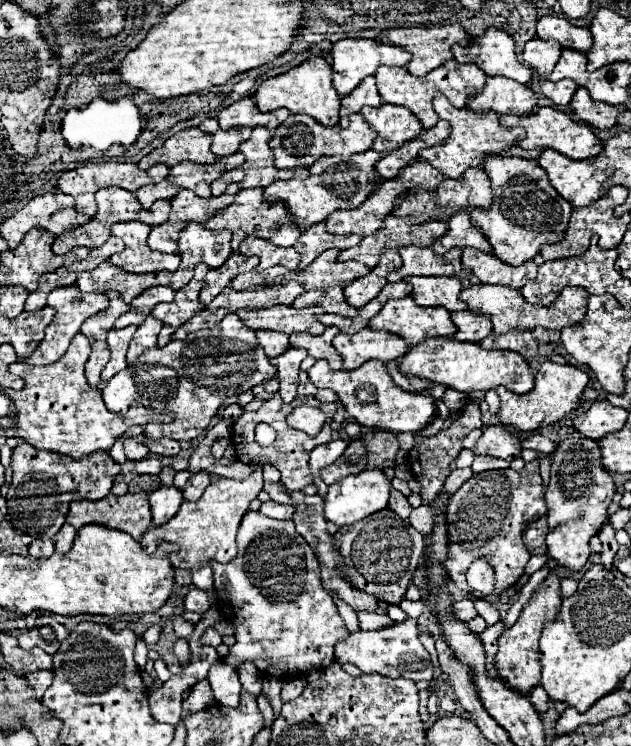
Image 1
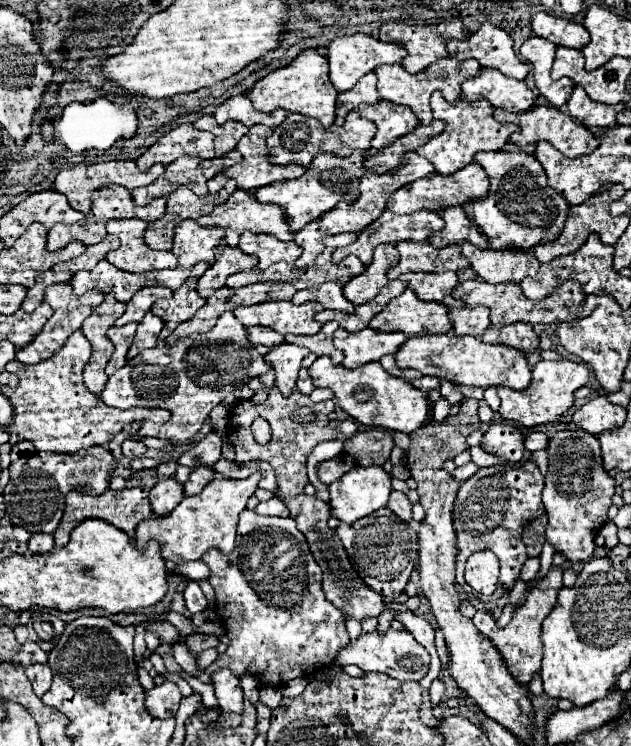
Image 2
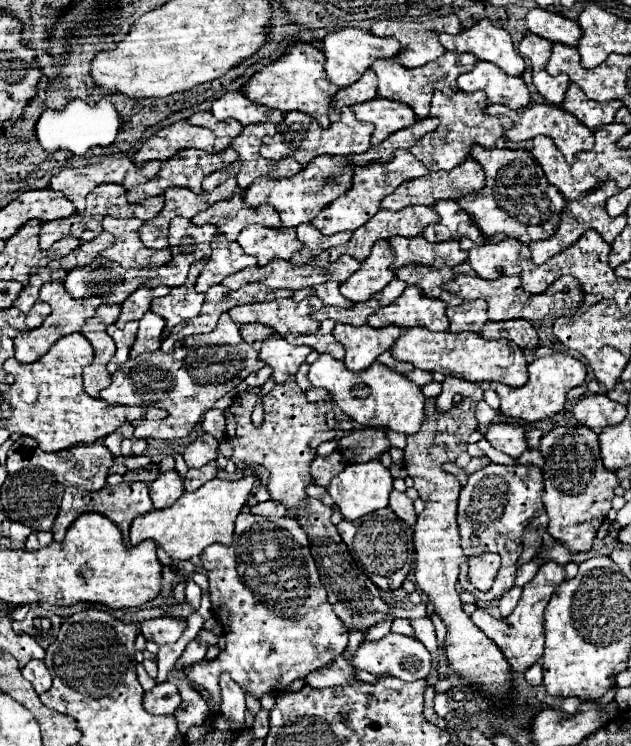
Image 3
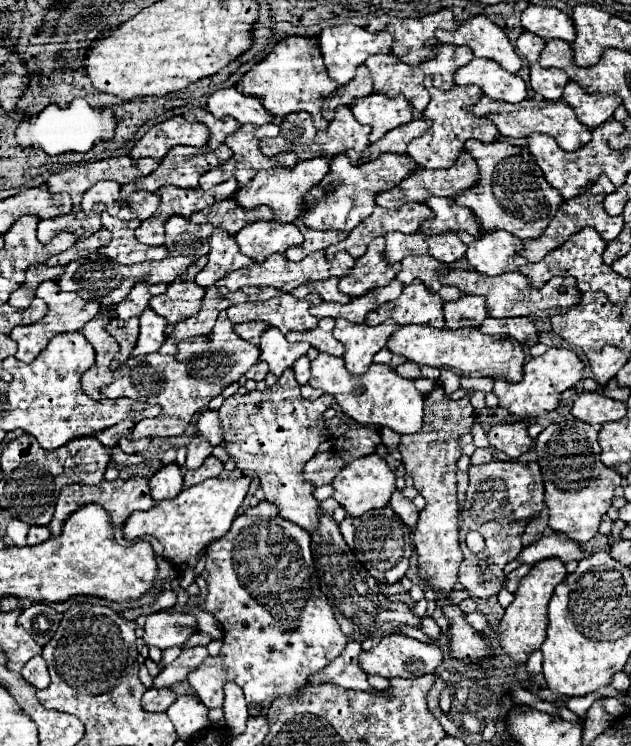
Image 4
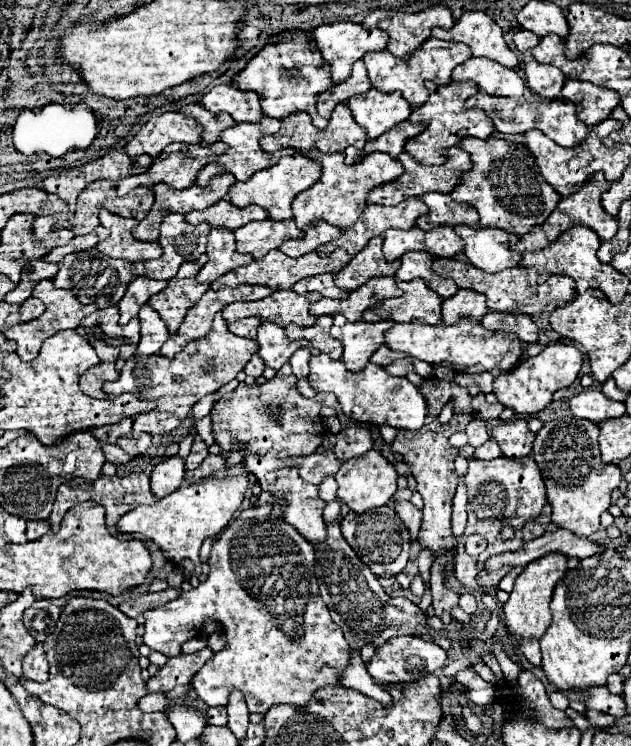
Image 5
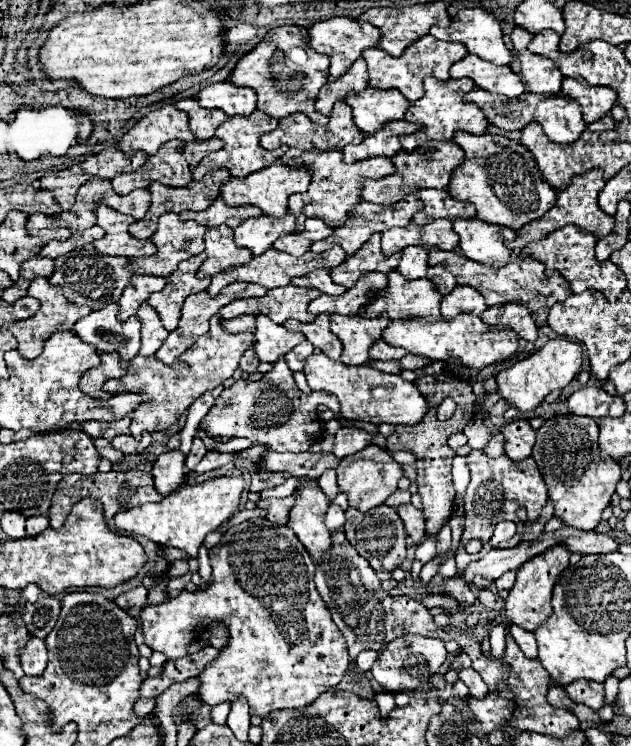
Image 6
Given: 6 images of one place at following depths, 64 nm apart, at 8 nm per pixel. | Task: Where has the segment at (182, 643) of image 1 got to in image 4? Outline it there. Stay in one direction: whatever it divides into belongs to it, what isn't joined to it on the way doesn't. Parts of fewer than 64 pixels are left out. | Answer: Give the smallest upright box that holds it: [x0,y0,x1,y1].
[188,516,348,708]

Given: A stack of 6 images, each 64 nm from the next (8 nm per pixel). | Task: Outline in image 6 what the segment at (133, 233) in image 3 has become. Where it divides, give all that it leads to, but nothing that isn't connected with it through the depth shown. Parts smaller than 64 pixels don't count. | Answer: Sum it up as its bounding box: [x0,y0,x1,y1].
[94,206,156,258]

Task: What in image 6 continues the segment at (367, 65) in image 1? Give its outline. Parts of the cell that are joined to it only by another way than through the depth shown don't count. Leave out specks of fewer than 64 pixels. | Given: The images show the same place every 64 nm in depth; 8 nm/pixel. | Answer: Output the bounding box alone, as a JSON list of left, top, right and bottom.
[310,16,380,78]

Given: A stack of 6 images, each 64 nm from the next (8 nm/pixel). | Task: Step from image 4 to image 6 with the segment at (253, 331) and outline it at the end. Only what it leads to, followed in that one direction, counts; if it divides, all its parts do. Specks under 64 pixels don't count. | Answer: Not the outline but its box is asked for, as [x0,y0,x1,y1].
[220,314,254,332]

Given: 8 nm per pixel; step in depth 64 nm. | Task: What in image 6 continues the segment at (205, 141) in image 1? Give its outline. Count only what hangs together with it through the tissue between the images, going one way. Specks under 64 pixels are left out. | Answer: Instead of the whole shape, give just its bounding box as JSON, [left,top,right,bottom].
[118,104,194,154]

